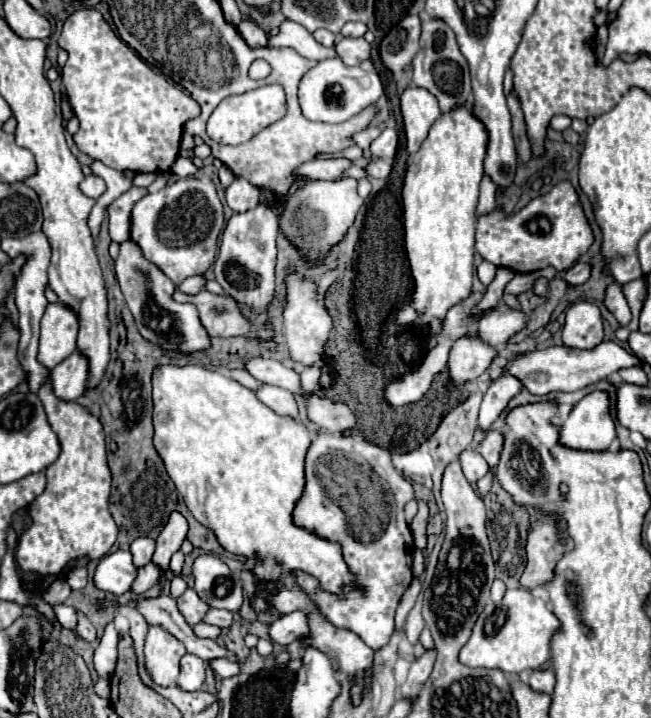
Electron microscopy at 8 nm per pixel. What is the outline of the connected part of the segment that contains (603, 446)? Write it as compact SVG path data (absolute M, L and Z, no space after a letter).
M603 390L579 400L561 428L561 444L575 450L607 450L615 438L611 398Z

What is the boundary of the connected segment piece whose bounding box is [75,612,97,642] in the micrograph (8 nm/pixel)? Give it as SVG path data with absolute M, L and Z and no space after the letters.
M79 612L79 622L77 622L77 628L75 628L75 634L81 636L83 640L87 640L87 642L95 642L97 640L97 634L95 634L93 624L81 612Z

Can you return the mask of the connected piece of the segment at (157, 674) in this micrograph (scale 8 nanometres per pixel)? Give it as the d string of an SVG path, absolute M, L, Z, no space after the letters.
M149 626L145 640L147 670L161 686L175 684L179 676L179 660L187 654L185 646L161 626Z

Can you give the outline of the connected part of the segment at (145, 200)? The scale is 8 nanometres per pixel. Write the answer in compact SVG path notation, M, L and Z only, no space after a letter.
M183 178L167 184L157 194L143 196L135 204L131 214L131 238L141 246L145 258L157 264L171 282L179 286L185 278L197 272L203 274L213 264L223 224L223 206L215 184L207 178Z

